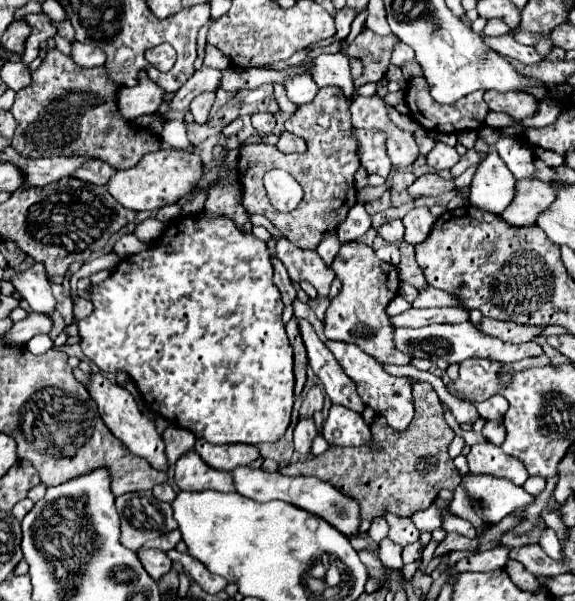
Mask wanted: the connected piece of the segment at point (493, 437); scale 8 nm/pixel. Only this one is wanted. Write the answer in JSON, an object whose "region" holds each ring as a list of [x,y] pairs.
{"region":[[[486,422],[484,428],[482,428],[482,436],[484,436],[486,440],[494,442],[496,446],[502,446],[506,432],[504,432],[504,426],[502,426],[500,422]]]}

